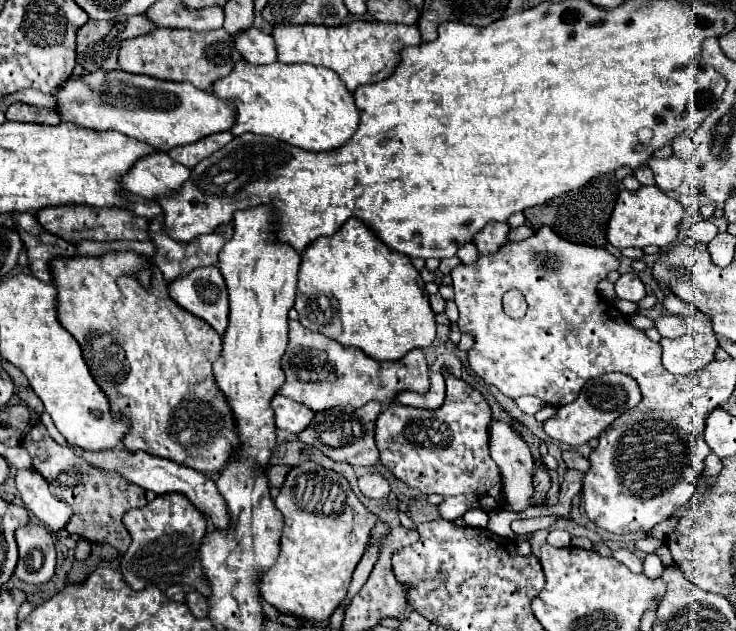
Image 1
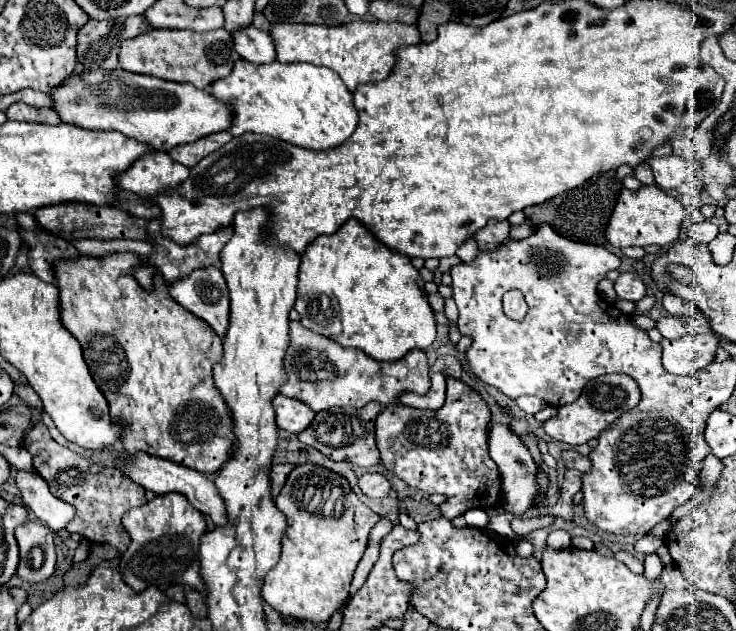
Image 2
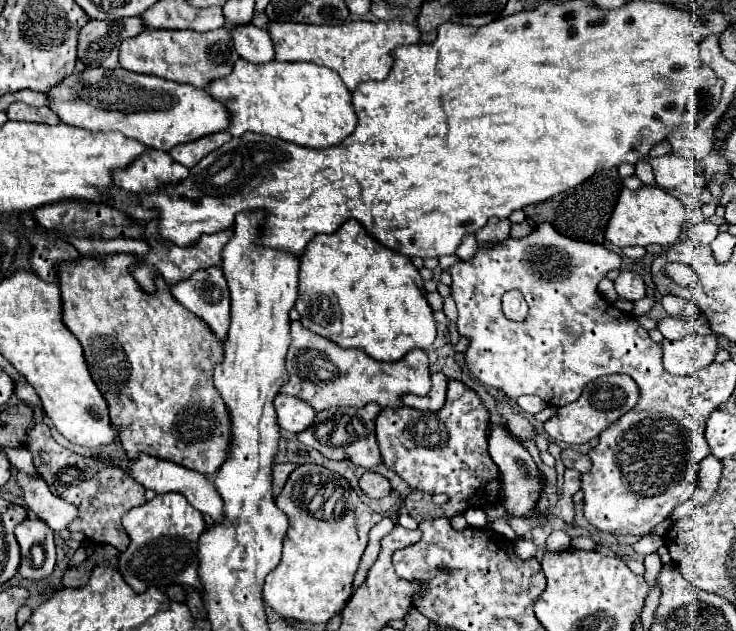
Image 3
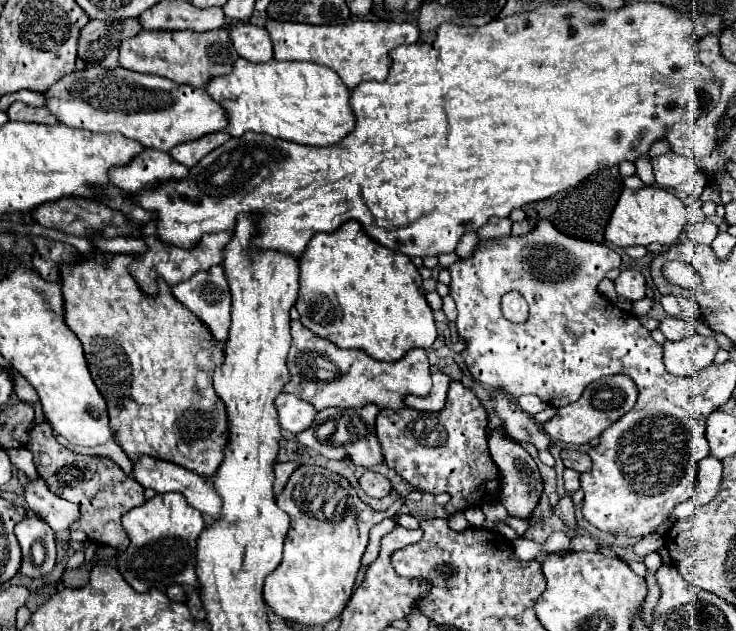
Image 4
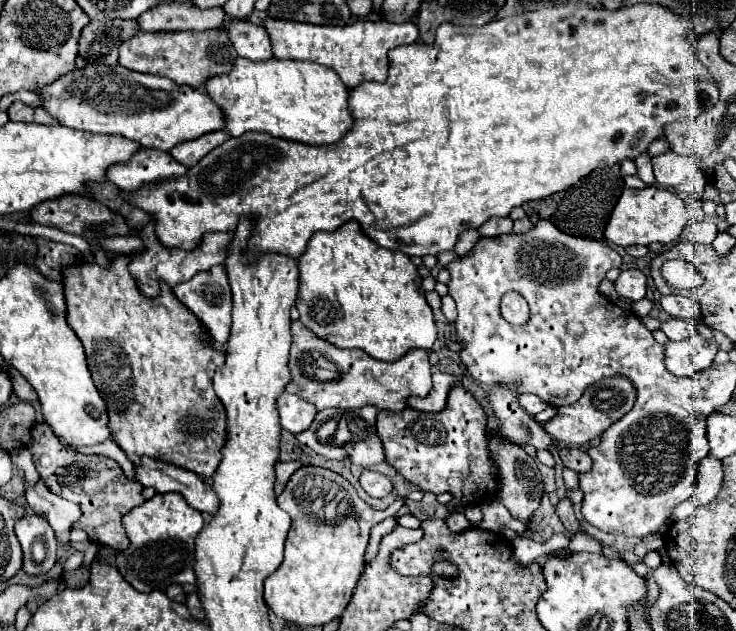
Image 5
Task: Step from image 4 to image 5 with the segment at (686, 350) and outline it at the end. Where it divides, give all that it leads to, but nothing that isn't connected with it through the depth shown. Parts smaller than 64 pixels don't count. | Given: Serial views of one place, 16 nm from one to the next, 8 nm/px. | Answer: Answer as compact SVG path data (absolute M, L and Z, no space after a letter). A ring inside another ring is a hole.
M698 334L682 342L668 342L664 346L664 364L676 376L694 376L714 362L716 352L716 340Z

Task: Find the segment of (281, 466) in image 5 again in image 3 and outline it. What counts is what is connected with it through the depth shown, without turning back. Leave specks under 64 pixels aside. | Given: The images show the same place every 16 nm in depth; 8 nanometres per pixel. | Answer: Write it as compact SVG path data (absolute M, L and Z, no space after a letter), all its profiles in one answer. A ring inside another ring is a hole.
M276 464L272 470L272 494L278 496L280 490L284 488L290 472L296 468L296 464Z

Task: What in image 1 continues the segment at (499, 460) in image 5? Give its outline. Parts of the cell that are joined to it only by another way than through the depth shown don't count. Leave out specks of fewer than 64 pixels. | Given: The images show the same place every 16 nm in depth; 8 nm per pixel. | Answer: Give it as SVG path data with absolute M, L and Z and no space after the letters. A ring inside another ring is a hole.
M496 420L490 426L490 454L492 454L492 460L498 464L498 468L502 472L502 478L504 478L504 500L506 500L504 508L514 510L514 512L526 510L528 500L534 492L532 478L530 478L530 472L534 470L534 458L530 454L530 448L528 448L526 440L510 424L504 424L504 422Z

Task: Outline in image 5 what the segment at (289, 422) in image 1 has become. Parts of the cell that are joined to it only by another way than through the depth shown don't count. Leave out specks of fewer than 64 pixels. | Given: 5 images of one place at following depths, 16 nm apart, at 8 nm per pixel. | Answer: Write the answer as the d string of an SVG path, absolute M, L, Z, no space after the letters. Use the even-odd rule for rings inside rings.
M280 394L276 406L280 412L280 426L292 434L308 430L316 416L316 408L296 394Z

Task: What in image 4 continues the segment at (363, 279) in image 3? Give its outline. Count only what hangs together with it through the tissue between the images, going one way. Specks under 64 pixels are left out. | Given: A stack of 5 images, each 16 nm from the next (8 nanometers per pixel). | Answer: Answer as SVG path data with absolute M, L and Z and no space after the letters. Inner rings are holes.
M348 220L346 224L342 224L336 232L330 232L330 234L316 234L312 238L312 242L308 242L304 254L300 256L300 288L298 288L298 300L296 300L296 310L300 312L300 322L312 330L314 334L334 342L336 346L340 348L360 348L364 350L368 356L372 356L374 360L384 360L384 362L394 362L394 360L400 360L408 350L412 348L430 348L432 342L436 340L436 324L434 324L434 316L432 316L432 308L428 306L426 302L426 296L424 296L424 290L422 290L422 276L418 274L416 266L410 262L408 256L400 254L400 252L394 252L390 248L384 248L380 244L376 244L376 240L372 240L364 228L360 228L360 222L356 220Z

